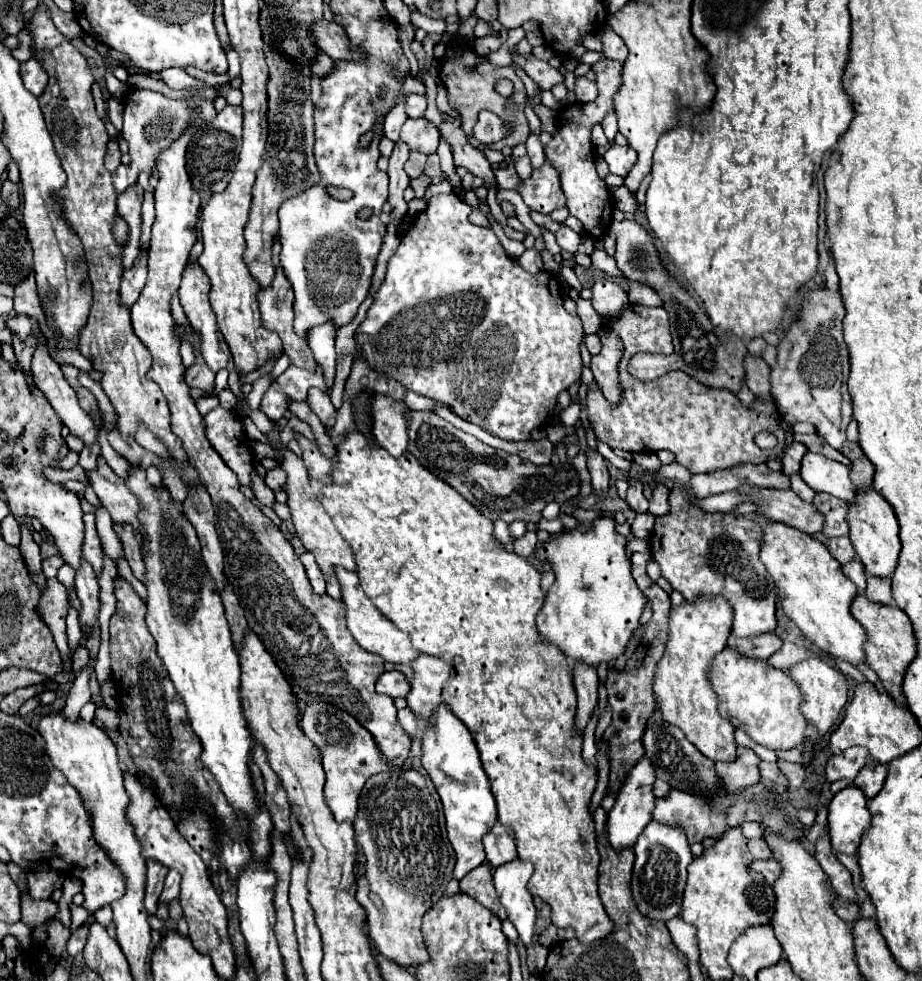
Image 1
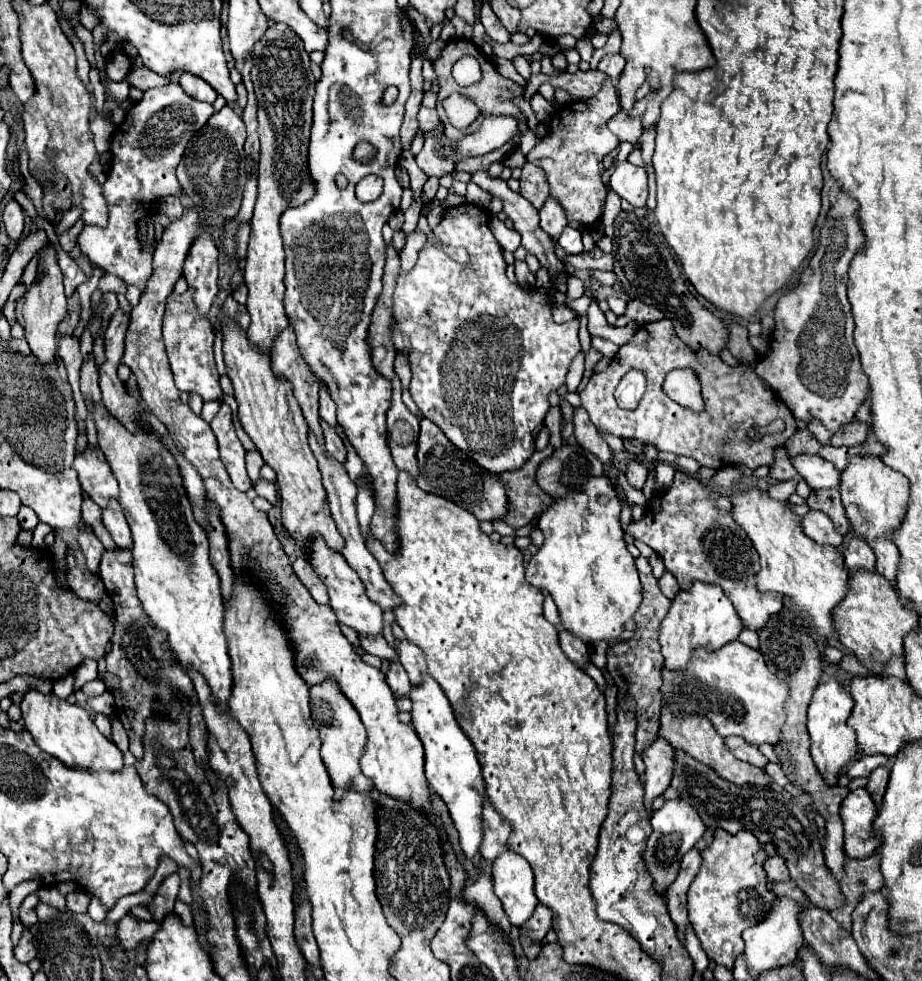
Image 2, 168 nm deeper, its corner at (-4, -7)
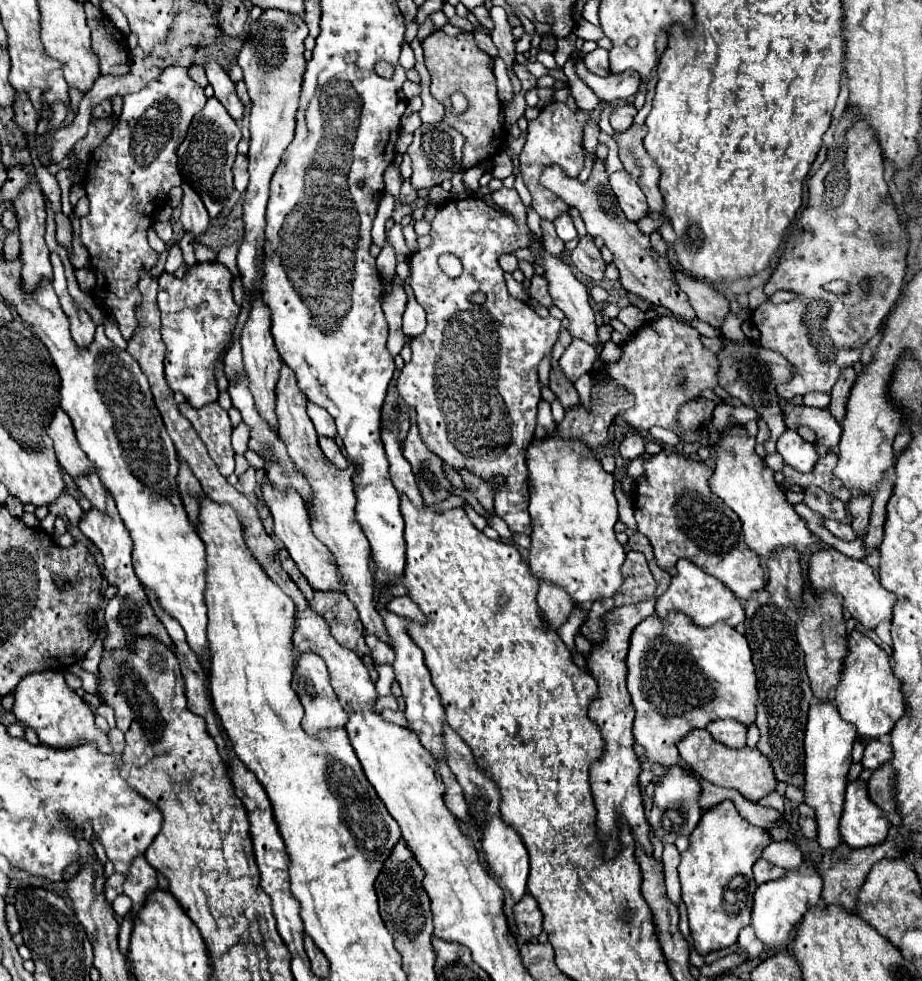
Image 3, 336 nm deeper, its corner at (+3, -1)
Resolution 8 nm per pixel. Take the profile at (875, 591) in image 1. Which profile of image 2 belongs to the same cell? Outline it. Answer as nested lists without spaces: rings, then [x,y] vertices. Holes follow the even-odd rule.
[[[880,538],[878,542],[874,542],[874,554],[876,554],[876,572],[894,586],[896,570],[900,566],[900,552],[896,550],[894,542],[890,542],[888,538]]]

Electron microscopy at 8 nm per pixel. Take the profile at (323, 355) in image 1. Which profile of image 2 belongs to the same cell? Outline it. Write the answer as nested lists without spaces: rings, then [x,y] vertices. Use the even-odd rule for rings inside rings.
[[[320,382],[320,418],[326,420],[330,426],[336,426],[336,404],[332,402],[324,382]]]

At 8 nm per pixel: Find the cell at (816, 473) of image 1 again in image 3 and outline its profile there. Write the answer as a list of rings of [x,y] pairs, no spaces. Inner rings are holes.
[[[785,430],[777,440],[777,452],[783,456],[785,464],[793,466],[799,472],[811,472],[819,454],[807,444],[795,430]]]

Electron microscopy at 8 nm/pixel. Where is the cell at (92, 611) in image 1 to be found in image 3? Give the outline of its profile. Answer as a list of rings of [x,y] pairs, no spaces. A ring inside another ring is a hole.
[[[61,492],[61,496],[53,504],[49,504],[49,510],[55,510],[55,514],[65,516],[71,524],[79,524],[79,518],[83,514],[79,502],[69,492]]]

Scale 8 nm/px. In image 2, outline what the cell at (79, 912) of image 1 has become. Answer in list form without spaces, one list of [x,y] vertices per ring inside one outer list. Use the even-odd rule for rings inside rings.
[[[93,898],[88,907],[88,914],[90,917],[97,921],[104,921],[108,909],[98,900],[97,898]]]

